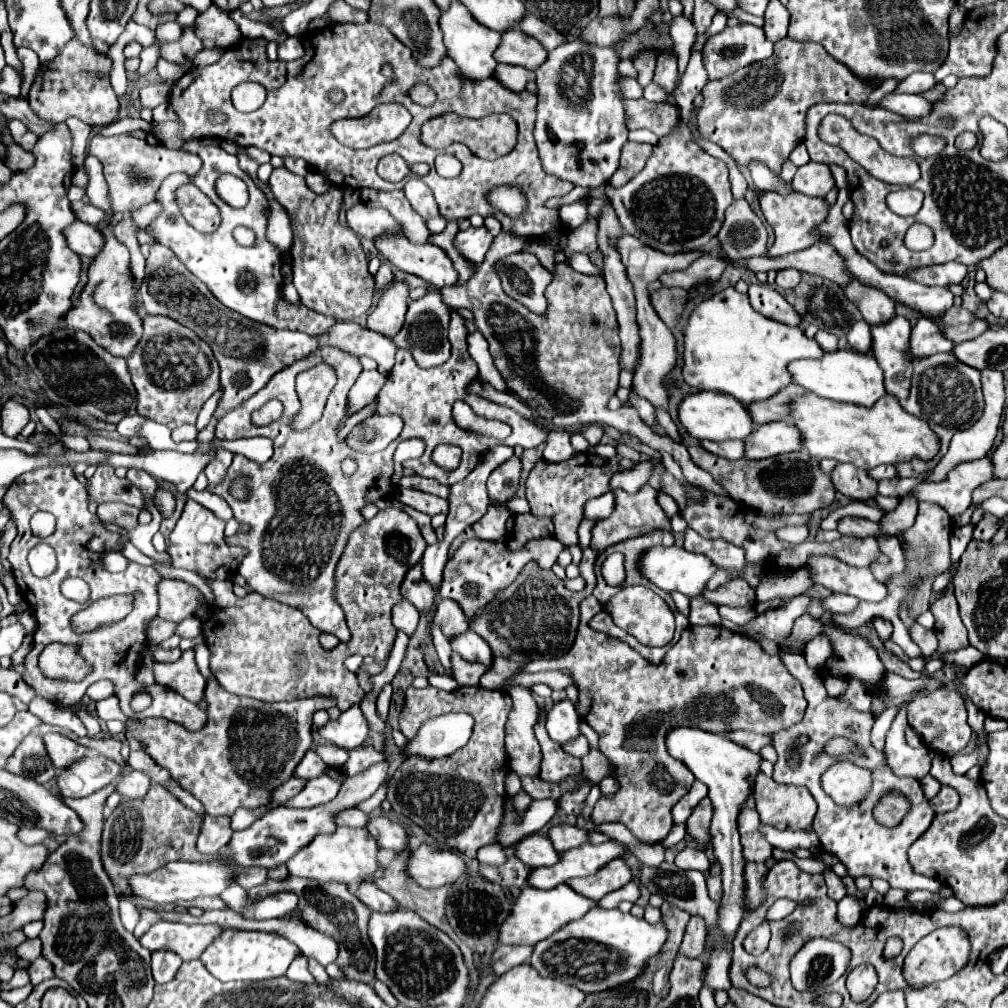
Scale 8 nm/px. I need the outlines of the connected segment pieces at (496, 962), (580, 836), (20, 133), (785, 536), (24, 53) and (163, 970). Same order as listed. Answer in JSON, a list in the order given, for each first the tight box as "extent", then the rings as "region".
[{"extent":[492,944,534,976],"region":[[[510,944],[500,946],[492,956],[494,972],[500,976],[500,974],[508,972],[514,966],[526,964],[532,956],[532,950],[534,950],[534,946],[510,946]]]},{"extent":[548,824,590,852],"region":[[[568,824],[550,828],[548,838],[552,840],[552,844],[558,852],[566,852],[566,850],[572,850],[572,848],[578,848],[578,846],[584,846],[590,842],[586,830],[580,830],[576,826],[568,826]]]},{"extent":[8,120,38,150],"region":[[[12,120],[12,122],[8,124],[8,128],[10,128],[12,138],[14,138],[14,142],[16,142],[18,146],[22,146],[24,150],[32,150],[32,146],[34,146],[36,140],[38,140],[36,134],[32,134],[32,132],[30,132],[22,122],[18,122],[18,120]]]},{"extent":[776,524,808,544],"region":[[[790,524],[780,528],[780,530],[776,530],[776,536],[791,544],[800,544],[800,542],[806,542],[806,538],[808,538],[808,526]]]},{"extent":[16,47,40,98],"region":[[[16,47],[16,53],[18,58],[22,62],[24,80],[21,85],[21,95],[26,98],[28,96],[29,90],[31,88],[32,82],[40,69],[40,61],[37,54],[26,47]]]},{"extent":[152,950,182,984],"region":[[[170,950],[152,952],[152,976],[154,976],[156,984],[170,982],[176,976],[180,964],[182,964],[180,956]]]}]

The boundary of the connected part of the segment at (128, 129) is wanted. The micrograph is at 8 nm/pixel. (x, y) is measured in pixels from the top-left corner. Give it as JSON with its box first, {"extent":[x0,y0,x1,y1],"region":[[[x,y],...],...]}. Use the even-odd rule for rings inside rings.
{"extent":[99,117,150,137],"region":[[[125,117],[115,123],[107,125],[107,127],[103,127],[99,135],[108,137],[119,134],[131,134],[138,130],[150,132],[150,129],[150,123],[141,118]]]}

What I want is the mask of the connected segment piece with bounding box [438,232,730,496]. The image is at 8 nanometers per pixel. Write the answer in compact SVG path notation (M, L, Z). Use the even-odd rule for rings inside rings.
M500 232L494 238L484 264L468 282L460 286L444 286L438 290L442 302L448 308L470 308L474 312L476 328L488 340L490 354L508 390L522 398L532 410L536 410L536 414L546 424L560 430L568 430L576 424L600 422L614 426L620 432L638 436L654 450L664 448L682 466L682 472L692 486L706 488L712 494L718 492L720 496L730 496L706 470L692 462L686 446L670 440L668 436L652 432L644 422L640 422L640 416L633 406L629 405L629 412L608 410L608 400L616 394L618 388L620 336L616 312L612 308L604 280L574 272L568 264L558 264L554 280L546 290L548 312L542 316L530 312L520 302L504 294L496 274L496 262L502 260L508 252L520 252L524 242L526 240L516 240L516 236ZM592 320L598 320L598 326L592 326Z

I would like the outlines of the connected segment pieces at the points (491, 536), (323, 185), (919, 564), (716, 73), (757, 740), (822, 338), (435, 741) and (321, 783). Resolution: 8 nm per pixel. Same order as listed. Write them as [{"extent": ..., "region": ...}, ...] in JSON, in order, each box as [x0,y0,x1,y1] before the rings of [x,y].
[{"extent":[474,508,510,540],"region":[[[488,508],[478,524],[474,524],[474,532],[482,540],[502,540],[506,536],[506,520],[510,512],[506,508]]]},{"extent":[306,172,330,194],"region":[[[310,172],[310,174],[306,176],[306,184],[308,184],[308,188],[314,190],[316,194],[324,194],[324,192],[328,192],[328,188],[330,188],[328,180],[324,180],[324,178],[322,178],[320,174],[316,174],[316,172]]]},{"extent":[834,502,952,658],"region":[[[922,502],[920,504],[920,510],[918,510],[918,516],[916,516],[916,524],[904,532],[904,540],[908,542],[908,550],[906,550],[906,570],[904,570],[904,576],[894,576],[892,580],[886,582],[890,594],[888,594],[888,600],[884,600],[884,604],[860,604],[860,608],[856,612],[850,612],[850,614],[834,614],[834,624],[840,624],[842,628],[848,628],[848,630],[854,630],[854,628],[860,628],[862,624],[866,624],[870,620],[870,616],[882,616],[882,618],[888,618],[892,624],[894,624],[894,634],[892,634],[892,640],[910,656],[910,658],[918,658],[922,652],[918,646],[912,644],[912,638],[910,638],[910,632],[908,628],[904,626],[904,622],[900,622],[898,618],[898,606],[902,602],[902,598],[906,596],[906,592],[916,586],[918,582],[922,582],[924,578],[928,576],[934,576],[934,574],[940,574],[948,568],[950,564],[950,548],[948,548],[948,538],[950,538],[950,532],[952,532],[952,518],[948,516],[948,512],[944,512],[938,504],[930,504],[930,502]]]},{"extent":[702,22,772,80],"region":[[[740,22],[740,24],[732,26],[732,28],[724,28],[722,32],[710,36],[706,40],[706,44],[704,44],[704,50],[702,50],[704,68],[706,68],[710,80],[730,76],[736,70],[740,70],[744,66],[750,66],[752,62],[764,60],[768,56],[772,56],[772,42],[764,36],[764,30],[754,26],[754,24],[744,24],[744,22]]]},{"extent":[726,730,772,752],"region":[[[736,730],[736,732],[730,732],[726,734],[730,740],[736,740],[736,744],[744,744],[746,748],[752,748],[756,752],[760,752],[764,746],[770,746],[772,740],[770,736],[764,736],[764,734],[754,734],[754,732],[744,732],[744,730]]]},{"extent":[815,330,838,352],"region":[[[819,330],[815,340],[826,352],[834,352],[838,349],[838,338],[826,330]]]},{"extent":[404,714,472,758],"region":[[[448,714],[438,716],[436,720],[428,720],[420,734],[410,740],[408,748],[404,750],[406,756],[428,756],[428,758],[440,758],[456,752],[468,742],[468,736],[472,734],[472,716],[468,714]]]},{"extent":[286,776,342,808],"region":[[[318,776],[318,778],[312,778],[308,780],[308,784],[304,786],[304,790],[300,794],[296,794],[292,800],[288,800],[286,804],[288,806],[298,806],[298,808],[310,808],[310,806],[316,806],[316,804],[324,804],[324,802],[330,802],[332,798],[336,798],[340,786],[342,786],[342,780],[336,780],[336,778],[330,778],[330,776]]]}]

